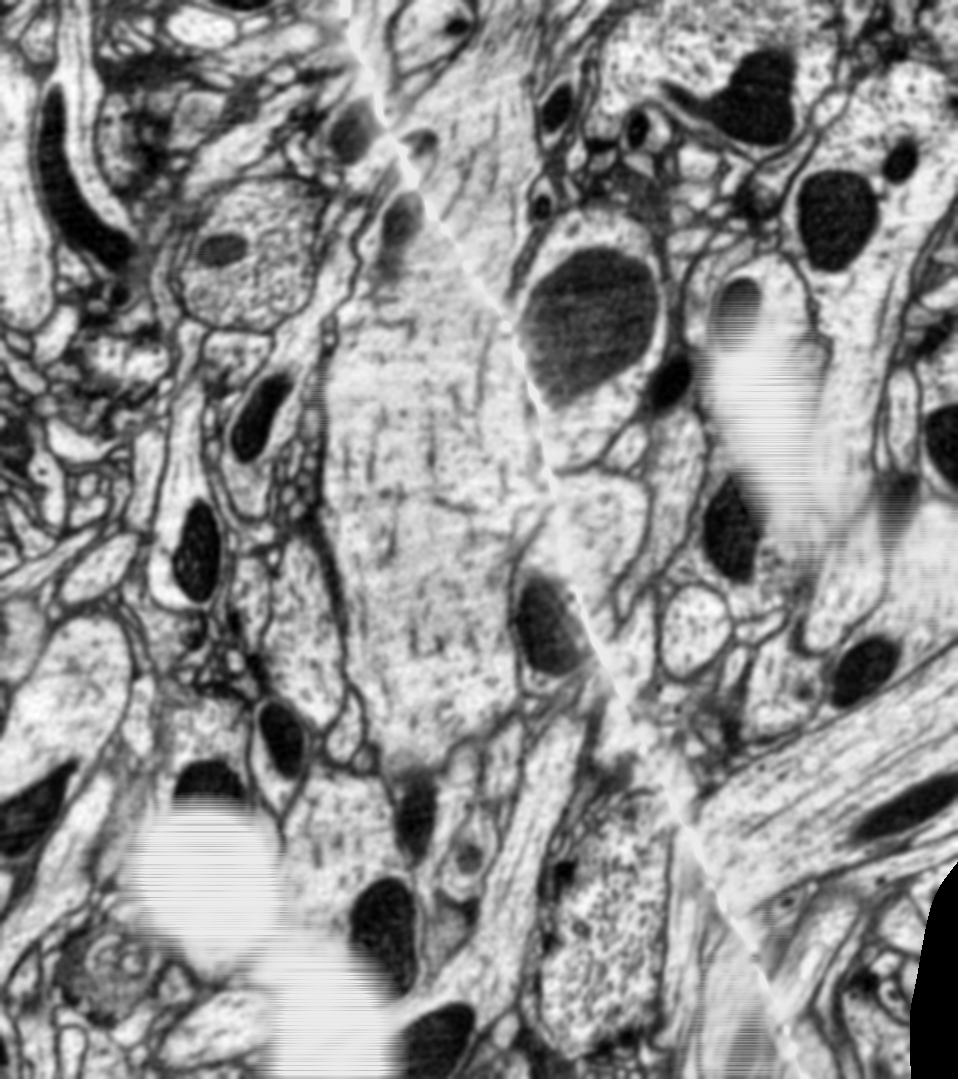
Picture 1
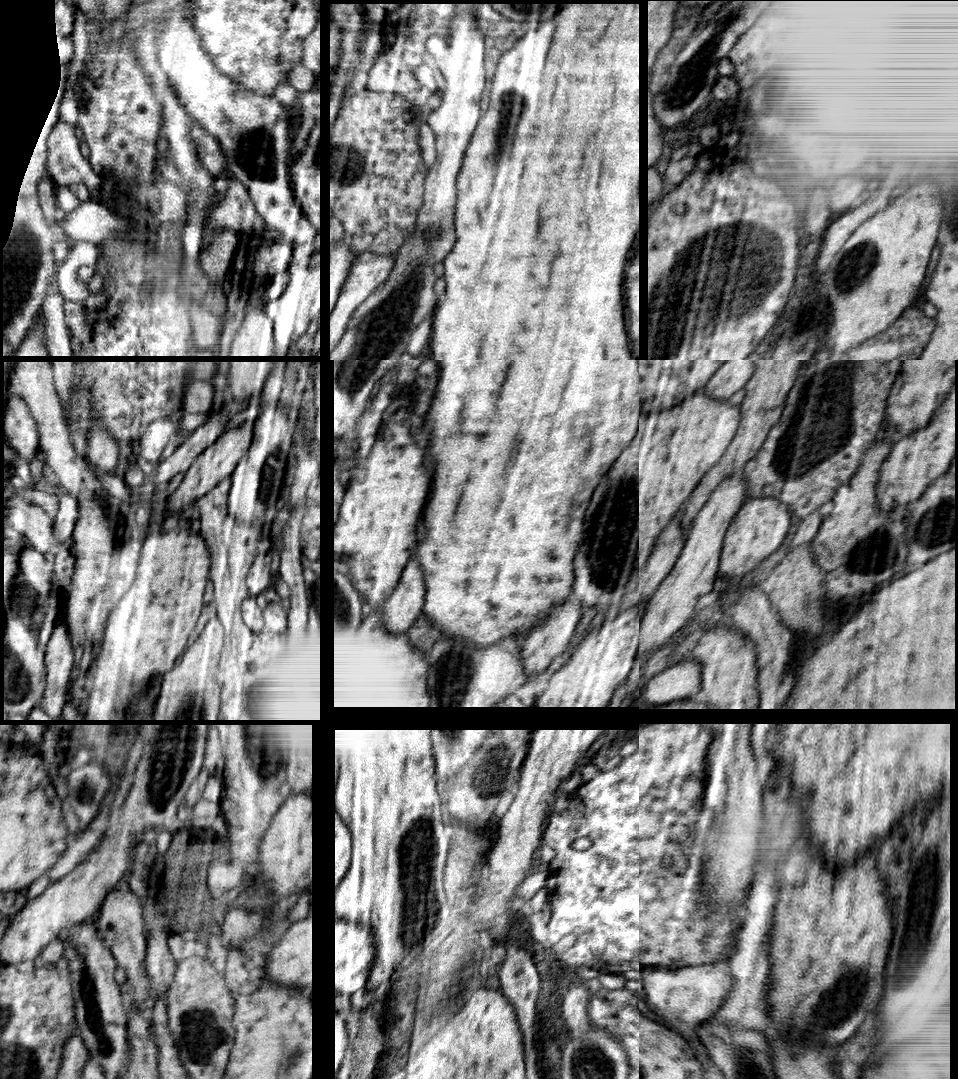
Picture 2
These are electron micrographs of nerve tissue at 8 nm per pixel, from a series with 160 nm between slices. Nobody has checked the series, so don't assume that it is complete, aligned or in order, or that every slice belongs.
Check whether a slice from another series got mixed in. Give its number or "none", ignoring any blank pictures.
none

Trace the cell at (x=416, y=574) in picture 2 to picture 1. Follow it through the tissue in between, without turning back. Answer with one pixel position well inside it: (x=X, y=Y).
(x=340, y=746)

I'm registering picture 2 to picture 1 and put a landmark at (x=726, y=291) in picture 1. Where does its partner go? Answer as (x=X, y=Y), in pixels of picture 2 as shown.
(x=848, y=257)

